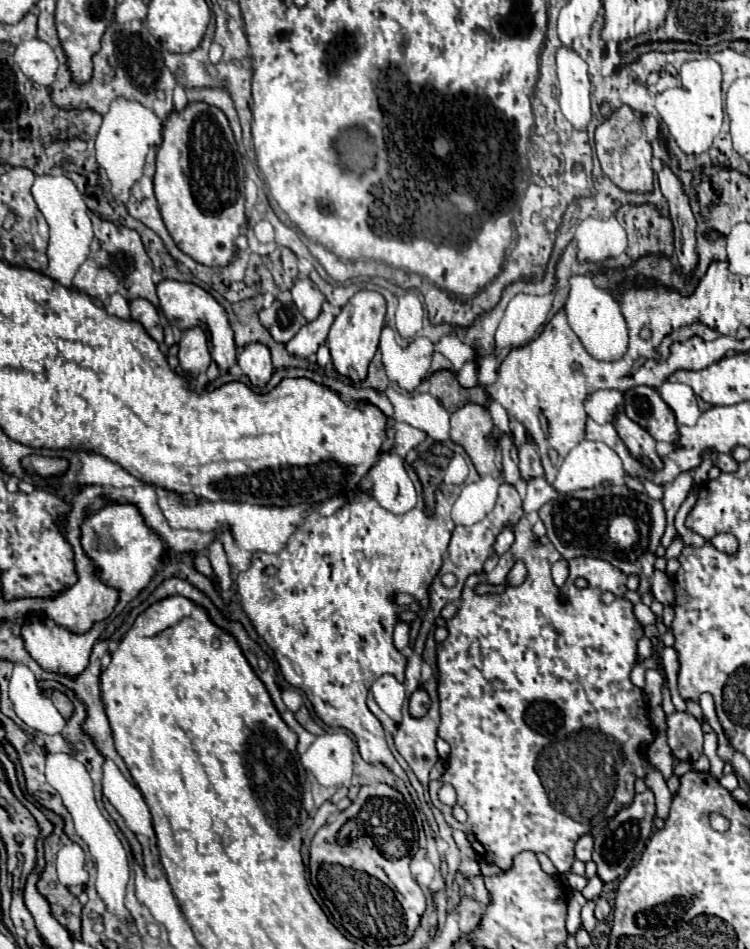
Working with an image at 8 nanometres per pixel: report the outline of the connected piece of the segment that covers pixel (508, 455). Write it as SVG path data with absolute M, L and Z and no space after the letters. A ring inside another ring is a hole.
M502 434L500 436L500 446L502 446L502 472L504 472L504 480L508 484L516 484L520 474L518 474L518 452L516 452L516 444L512 440L510 434Z

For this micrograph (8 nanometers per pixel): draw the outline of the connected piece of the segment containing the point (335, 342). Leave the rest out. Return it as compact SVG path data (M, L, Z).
M358 290L348 304L342 308L342 312L334 318L334 324L328 334L328 348L332 354L334 368L338 374L350 378L350 380L364 380L368 372L368 364L374 358L378 350L380 332L384 328L384 316L386 316L386 300L376 290Z

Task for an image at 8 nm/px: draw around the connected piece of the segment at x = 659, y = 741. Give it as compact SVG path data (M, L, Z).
M665 732L656 734L656 738L648 748L646 756L648 756L648 762L658 768L658 772L662 774L665 780L673 775L674 760L672 760L672 754L670 754L670 748L668 748Z

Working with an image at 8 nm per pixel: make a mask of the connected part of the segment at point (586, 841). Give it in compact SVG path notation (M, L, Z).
M592 834L580 836L578 842L576 842L576 858L582 860L582 862L588 862L590 856L592 856L592 850L594 850L594 838L592 838Z

